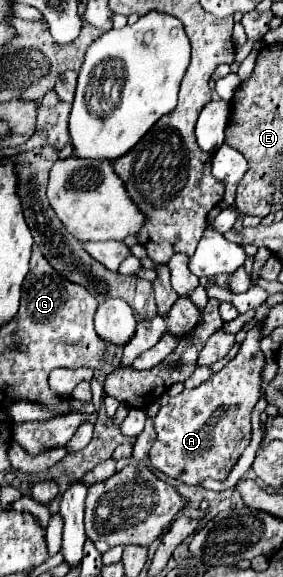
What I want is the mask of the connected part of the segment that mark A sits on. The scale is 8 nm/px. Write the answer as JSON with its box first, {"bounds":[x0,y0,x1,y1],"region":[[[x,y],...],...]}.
{"bounds":[150,320,264,484],"region":[[[264,320],[247,331],[238,354],[210,380],[194,390],[170,398],[154,418],[156,440],[150,448],[150,464],[166,476],[186,484],[200,484],[204,476],[226,480],[244,448],[250,444],[250,412],[262,396],[264,354],[260,350]]]}

